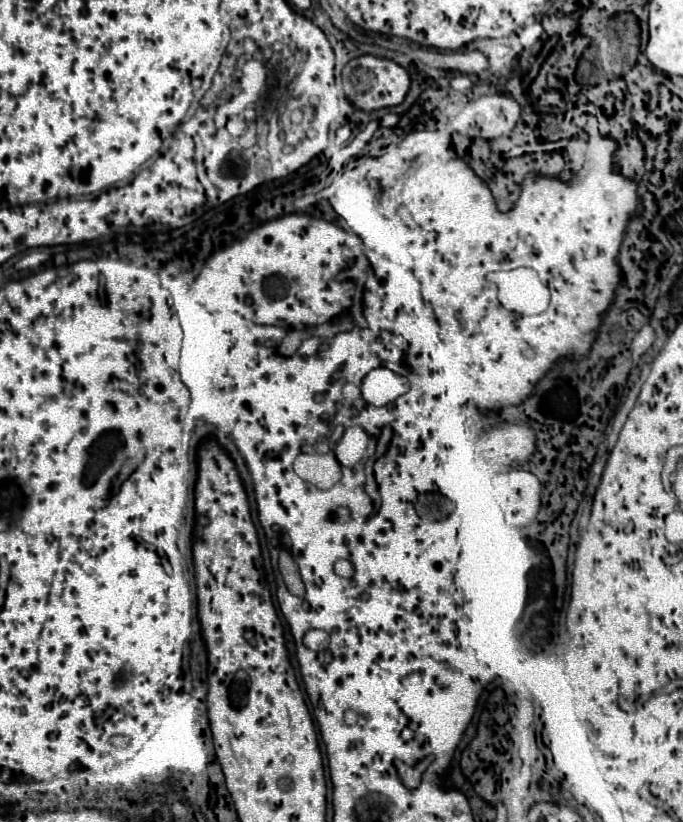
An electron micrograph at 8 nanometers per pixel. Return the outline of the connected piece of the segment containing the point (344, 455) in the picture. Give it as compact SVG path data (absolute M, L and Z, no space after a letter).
M351 426L345 430L343 438L335 446L335 458L341 466L357 464L367 448L367 432L361 426Z

